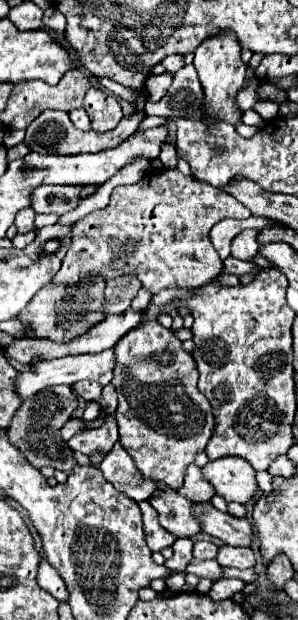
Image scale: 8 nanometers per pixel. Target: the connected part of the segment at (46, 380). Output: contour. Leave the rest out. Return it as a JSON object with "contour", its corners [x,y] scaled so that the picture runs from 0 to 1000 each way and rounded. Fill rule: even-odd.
{"contour":[[[356,563],[342,569],[282,569],[282,573],[235,573],[235,576],[201,576],[201,579],[168,579],[168,582],[134,582],[114,585],[114,595],[94,602],[60,602],[54,605],[54,631],[74,644],[94,644],[121,637],[134,627],[168,624],[168,621],[242,621],[275,611],[329,615],[336,621],[362,621],[376,615],[383,602],[383,563]]]}

